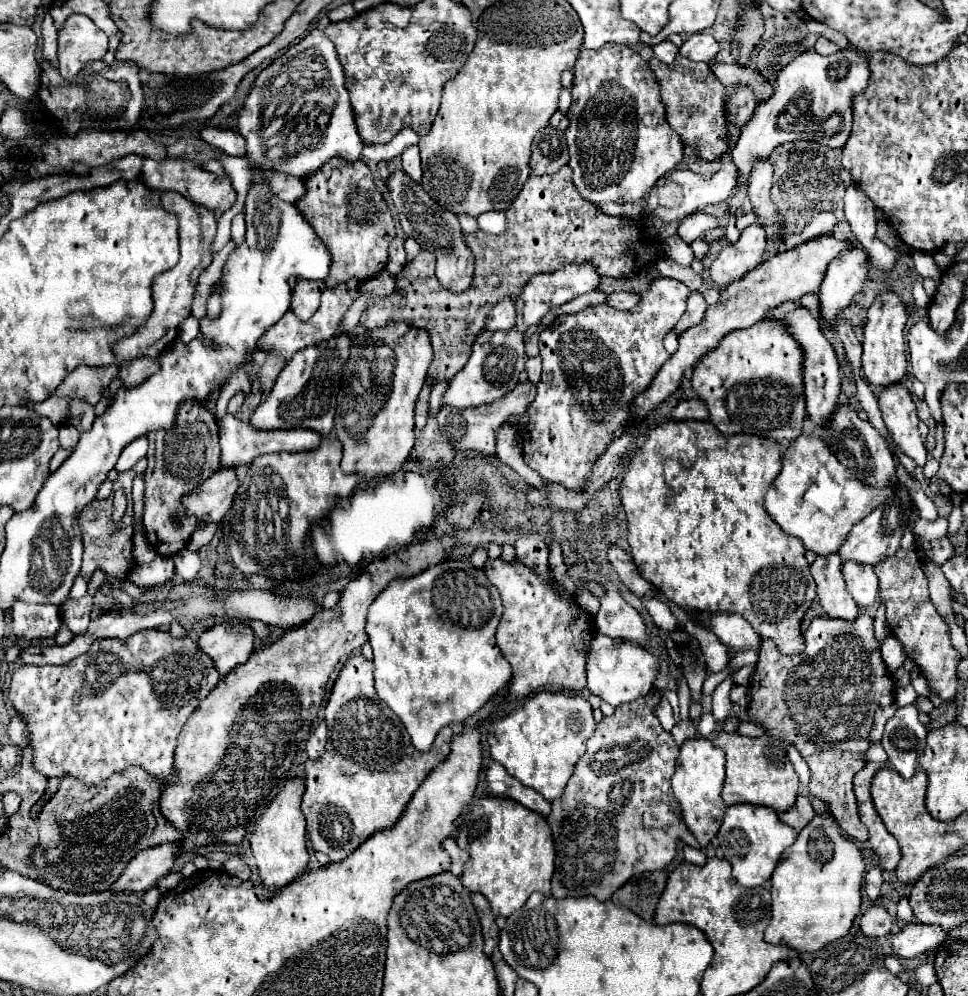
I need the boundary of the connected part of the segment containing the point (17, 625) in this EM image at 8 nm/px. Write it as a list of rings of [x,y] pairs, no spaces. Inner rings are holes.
[[[16,602],[12,608],[12,630],[22,640],[48,638],[60,628],[60,608],[54,604]]]

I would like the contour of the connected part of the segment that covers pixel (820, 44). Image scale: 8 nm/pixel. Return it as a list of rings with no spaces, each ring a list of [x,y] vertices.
[[[818,38],[816,44],[814,44],[814,50],[816,50],[818,54],[822,54],[822,56],[830,56],[830,54],[834,54],[834,52],[840,50],[840,48],[838,48],[834,42],[826,40],[826,38]]]

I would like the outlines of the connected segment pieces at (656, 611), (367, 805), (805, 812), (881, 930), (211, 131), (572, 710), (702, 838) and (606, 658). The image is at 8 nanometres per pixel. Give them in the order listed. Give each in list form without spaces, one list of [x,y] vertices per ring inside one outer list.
[[[650,598],[644,600],[644,606],[646,606],[646,610],[650,612],[650,616],[654,618],[654,622],[656,622],[658,628],[662,628],[662,630],[666,630],[666,632],[678,630],[678,620],[676,620],[676,616],[672,614],[672,610],[670,610],[668,606],[664,606],[664,604],[658,602],[658,600],[650,600]]]
[[[362,654],[348,658],[332,686],[332,694],[324,710],[328,726],[326,752],[320,756],[320,760],[306,762],[306,792],[302,800],[302,812],[308,822],[308,838],[314,850],[328,854],[332,862],[344,860],[374,832],[390,828],[398,822],[402,810],[410,802],[416,788],[438,764],[442,764],[448,758],[450,742],[454,736],[452,728],[446,726],[438,732],[428,752],[418,752],[412,746],[410,736],[406,734],[406,728],[402,726],[400,718],[378,698],[372,674],[372,660],[366,660]]]
[[[798,796],[798,798],[796,798],[796,804],[794,804],[788,812],[782,812],[782,814],[778,814],[778,816],[780,816],[782,822],[786,822],[786,824],[792,826],[796,832],[800,832],[800,830],[816,816],[816,812],[814,812],[814,806],[812,806],[810,798]]]
[[[878,904],[870,906],[860,920],[860,930],[864,936],[886,936],[890,928],[892,928],[892,918]]]
[[[205,126],[200,130],[200,137],[210,145],[213,145],[230,156],[242,156],[245,154],[245,139],[232,130],[223,130],[213,126]]]
[[[540,692],[488,728],[490,756],[500,762],[510,776],[552,802],[562,796],[574,764],[586,752],[586,740],[594,734],[594,728],[592,706],[586,698]]]
[[[692,738],[680,746],[676,760],[676,772],[672,776],[672,792],[682,808],[682,818],[690,832],[696,836],[700,846],[708,846],[718,834],[720,822],[724,818],[726,804],[722,800],[724,784],[724,752],[716,748],[708,738]]]
[[[594,634],[592,648],[588,652],[588,662],[586,662],[588,690],[612,706],[634,702],[636,698],[646,696],[654,688],[658,668],[660,668],[660,658],[650,650],[636,646],[634,642],[614,640],[608,638],[606,634]]]

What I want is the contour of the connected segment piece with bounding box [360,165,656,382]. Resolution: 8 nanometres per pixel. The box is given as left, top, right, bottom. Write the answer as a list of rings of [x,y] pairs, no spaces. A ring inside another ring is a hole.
[[[568,165],[556,174],[532,176],[524,184],[516,202],[512,202],[512,206],[506,210],[506,230],[502,234],[494,236],[494,234],[486,234],[482,230],[476,230],[476,232],[466,236],[468,246],[476,258],[474,280],[472,280],[472,286],[468,290],[464,290],[460,294],[444,290],[434,274],[436,256],[432,252],[422,250],[396,276],[396,288],[402,290],[404,296],[394,292],[386,298],[378,298],[378,300],[370,302],[362,312],[360,324],[374,330],[374,328],[386,326],[390,320],[404,320],[410,326],[426,328],[430,332],[432,348],[434,348],[434,362],[430,364],[428,374],[434,378],[434,382],[438,382],[442,378],[450,380],[468,362],[470,352],[472,352],[472,344],[474,344],[476,336],[484,330],[484,318],[488,316],[492,306],[500,298],[518,298],[524,284],[530,280],[532,274],[552,272],[552,270],[558,270],[560,266],[566,266],[568,262],[592,262],[592,266],[596,266],[596,272],[600,276],[634,278],[644,264],[650,264],[652,260],[656,260],[656,254],[652,254],[642,240],[634,240],[632,234],[626,234],[626,224],[630,224],[630,222],[632,220],[628,216],[606,216],[606,214],[596,212],[594,204],[584,202],[584,198],[580,198],[580,194],[576,192],[576,188],[572,184],[572,170]],[[628,244],[632,244],[632,248],[634,248],[634,258],[626,258],[630,252]]]

